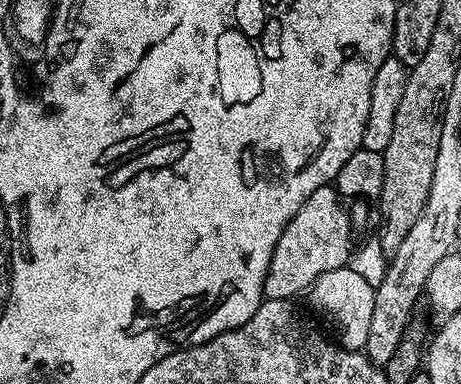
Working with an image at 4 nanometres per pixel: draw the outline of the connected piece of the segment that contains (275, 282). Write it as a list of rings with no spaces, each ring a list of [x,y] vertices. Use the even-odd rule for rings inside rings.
[[[334,185],[317,188],[317,192],[313,192],[305,204],[301,204],[297,216],[293,216],[285,232],[281,232],[277,248],[273,248],[269,272],[263,281],[264,299],[298,299],[298,294],[306,295],[325,272],[333,272],[333,268],[348,265],[353,253],[351,222],[342,204],[341,195]]]

